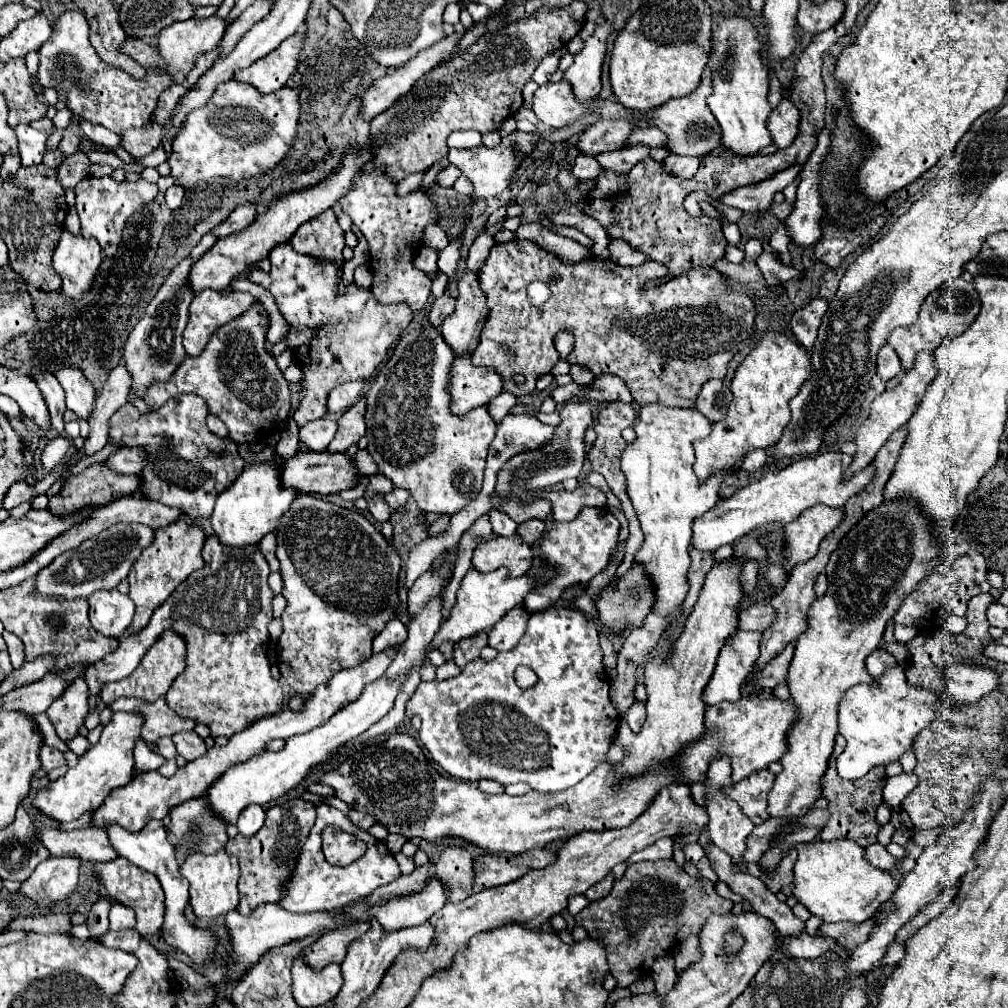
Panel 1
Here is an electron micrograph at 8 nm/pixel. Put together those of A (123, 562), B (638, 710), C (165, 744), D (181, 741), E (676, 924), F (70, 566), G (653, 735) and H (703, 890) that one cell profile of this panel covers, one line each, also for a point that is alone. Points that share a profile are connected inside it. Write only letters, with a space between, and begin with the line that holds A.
A F
B
C
D
E H
G

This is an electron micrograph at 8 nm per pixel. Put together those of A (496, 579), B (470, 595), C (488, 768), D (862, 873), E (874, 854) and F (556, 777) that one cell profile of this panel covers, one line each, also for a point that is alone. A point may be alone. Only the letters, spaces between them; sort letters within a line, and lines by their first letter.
A B
C F
D
E

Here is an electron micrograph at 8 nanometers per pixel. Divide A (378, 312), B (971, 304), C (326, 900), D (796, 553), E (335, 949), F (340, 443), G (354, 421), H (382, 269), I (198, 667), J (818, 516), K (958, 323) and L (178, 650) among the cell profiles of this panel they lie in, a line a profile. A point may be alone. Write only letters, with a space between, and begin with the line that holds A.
A
B K
C
D J
E
F G
H
I
L

